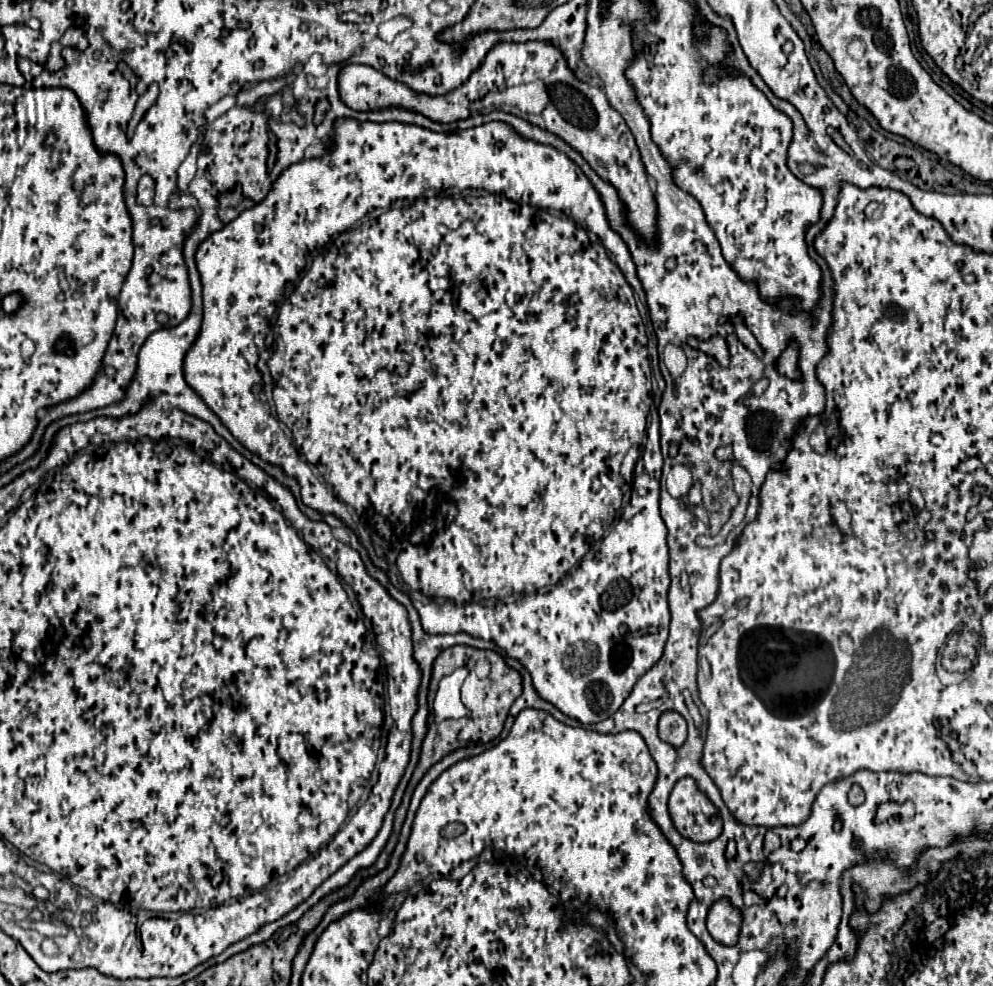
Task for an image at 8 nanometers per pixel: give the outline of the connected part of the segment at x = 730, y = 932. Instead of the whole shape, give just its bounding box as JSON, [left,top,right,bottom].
[707,901,741,945]

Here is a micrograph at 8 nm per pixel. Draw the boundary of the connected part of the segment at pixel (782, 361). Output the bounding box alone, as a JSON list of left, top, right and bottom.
[775,339,803,381]

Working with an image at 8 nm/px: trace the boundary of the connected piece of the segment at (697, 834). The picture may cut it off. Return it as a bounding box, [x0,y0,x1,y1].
[669,777,721,843]

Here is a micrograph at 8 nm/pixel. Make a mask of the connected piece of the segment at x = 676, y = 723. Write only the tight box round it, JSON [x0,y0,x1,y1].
[658,711,687,747]

